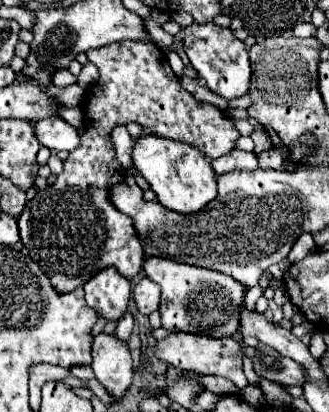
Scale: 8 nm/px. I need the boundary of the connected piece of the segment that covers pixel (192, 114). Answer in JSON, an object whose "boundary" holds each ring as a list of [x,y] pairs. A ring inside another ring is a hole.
{"boundary":[[[119,41],[99,49],[89,49],[87,57],[91,63],[97,65],[99,81],[85,93],[85,99],[81,103],[85,113],[85,131],[81,133],[81,143],[75,151],[69,153],[65,169],[57,177],[57,181],[49,189],[37,191],[37,195],[31,201],[27,201],[25,213],[21,213],[21,217],[17,219],[21,243],[29,251],[29,257],[49,277],[57,293],[71,293],[73,289],[85,285],[95,273],[99,273],[105,267],[115,267],[125,279],[133,279],[143,267],[143,249],[137,241],[133,221],[129,221],[129,217],[125,217],[123,213],[117,213],[117,209],[113,209],[113,205],[109,205],[105,197],[105,189],[123,179],[123,167],[115,159],[115,147],[109,135],[115,125],[139,123],[145,129],[145,133],[189,143],[209,159],[217,159],[229,153],[241,137],[231,117],[227,117],[221,109],[217,109],[211,103],[197,101],[189,91],[181,87],[179,79],[169,67],[165,51],[159,49],[155,43]]]}

